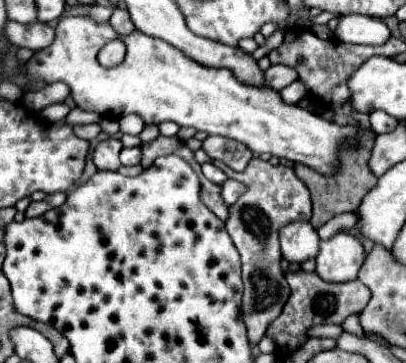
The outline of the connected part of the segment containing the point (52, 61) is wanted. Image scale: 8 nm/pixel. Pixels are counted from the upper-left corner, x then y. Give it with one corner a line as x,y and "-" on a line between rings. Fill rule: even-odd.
90,16
62,18
56,26
52,46
34,52
22,66
22,72
30,80
46,84
66,82
72,88
76,106
82,110
100,112
102,116
112,114
112,118
138,114
146,124
172,120
178,126
192,126
206,134
242,142
256,156
268,152
290,162
312,166
320,174
332,174
336,170
336,150
356,138
354,126
338,126
320,114
284,104
272,88
244,86
236,82
230,70
200,66
160,38
146,36
138,30
122,36
110,22
96,22
-
114,38
126,44
126,58
118,66
104,68
98,64
96,54

